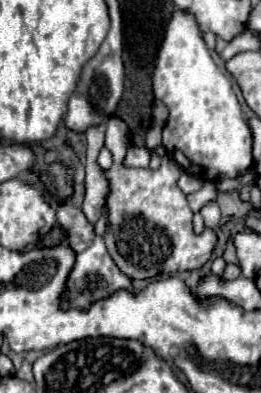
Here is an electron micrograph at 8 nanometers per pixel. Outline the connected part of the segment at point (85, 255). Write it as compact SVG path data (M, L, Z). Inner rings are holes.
M95 236L95 240L81 252L75 252L75 264L67 276L67 284L65 284L65 292L63 292L63 300L61 300L61 308L75 308L81 312L87 312L87 308L91 308L91 304L95 304L95 300L105 300L107 296L113 296L115 292L137 292L133 288L133 284L129 282L127 276L123 276L117 266L113 264L111 256L107 254L105 242L101 236Z

